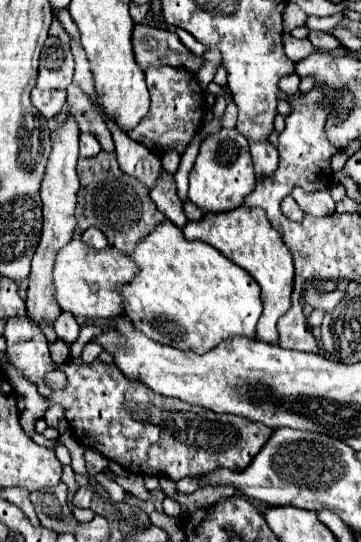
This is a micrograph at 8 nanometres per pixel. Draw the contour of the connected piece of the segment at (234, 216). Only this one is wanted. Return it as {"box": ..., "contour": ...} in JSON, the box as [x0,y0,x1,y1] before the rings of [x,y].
{"box":[183,205,293,343],"contour":[[[245,205],[225,211],[223,215],[205,215],[201,221],[189,221],[183,229],[185,239],[205,241],[221,251],[227,259],[243,267],[261,287],[261,301],[263,301],[263,315],[257,323],[257,337],[267,343],[279,341],[277,321],[289,311],[291,307],[291,291],[293,291],[293,255],[287,245],[281,241],[279,233],[271,227],[265,219],[265,213],[259,209],[249,209]]]}

